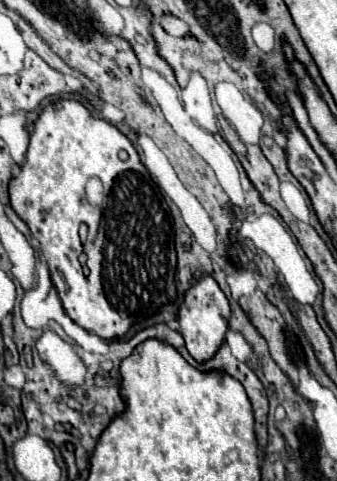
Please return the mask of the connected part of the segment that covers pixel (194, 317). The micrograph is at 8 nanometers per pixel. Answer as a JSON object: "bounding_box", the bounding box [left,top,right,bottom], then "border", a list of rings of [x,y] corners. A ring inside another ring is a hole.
{"bounding_box":[178,277,230,363],"border":[[[204,277],[194,283],[194,287],[186,293],[184,303],[178,313],[178,323],[180,323],[180,333],[186,341],[188,353],[196,359],[196,363],[206,363],[216,355],[220,345],[224,343],[226,331],[228,331],[228,319],[230,319],[230,305],[222,289],[212,277]]]}

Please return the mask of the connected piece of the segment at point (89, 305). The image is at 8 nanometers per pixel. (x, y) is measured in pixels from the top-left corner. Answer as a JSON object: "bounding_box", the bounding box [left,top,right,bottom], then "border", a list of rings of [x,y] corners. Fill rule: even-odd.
{"bounding_box":[10,99,176,341],"border":[[[58,99],[56,103],[46,105],[46,109],[40,113],[30,135],[26,161],[20,169],[20,175],[10,183],[10,201],[12,209],[30,227],[34,239],[40,243],[40,251],[48,263],[50,277],[64,311],[82,329],[92,331],[104,341],[114,341],[124,337],[136,321],[158,313],[164,305],[176,299],[176,251],[170,207],[160,195],[158,185],[150,179],[150,173],[142,165],[128,137],[108,121],[92,117],[90,111],[76,99]],[[120,149],[130,155],[128,161],[120,161]],[[90,177],[98,177],[104,185],[102,207],[92,207],[84,197],[84,187]],[[82,223],[88,225],[84,247],[78,235]],[[82,249],[88,255],[90,277],[84,277],[82,265],[78,261]]]}

